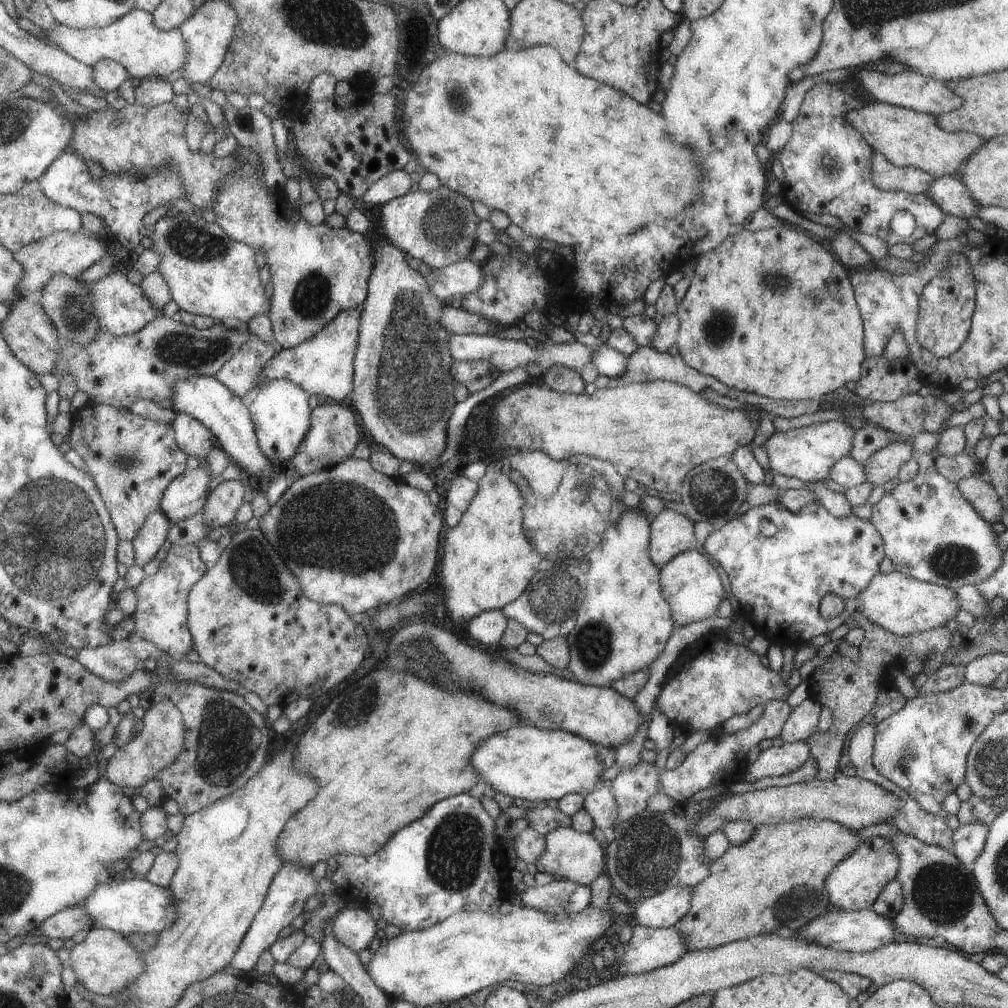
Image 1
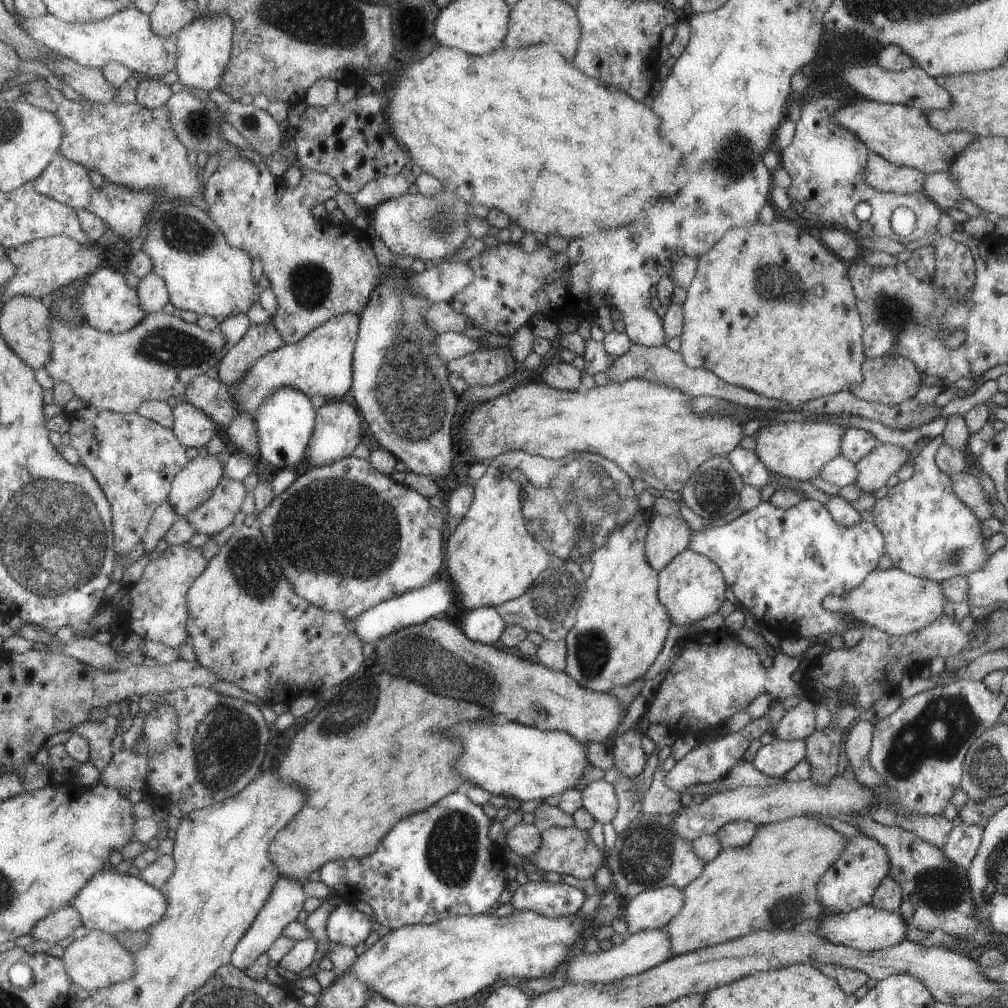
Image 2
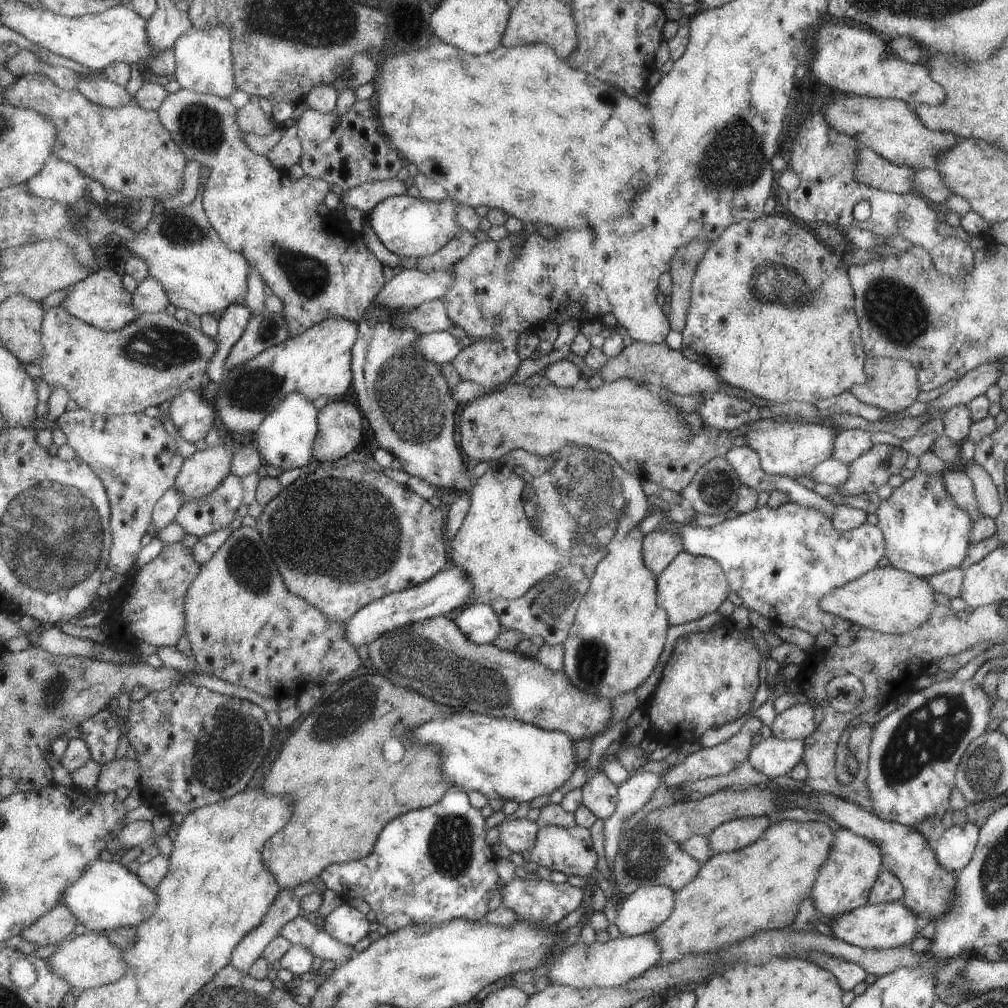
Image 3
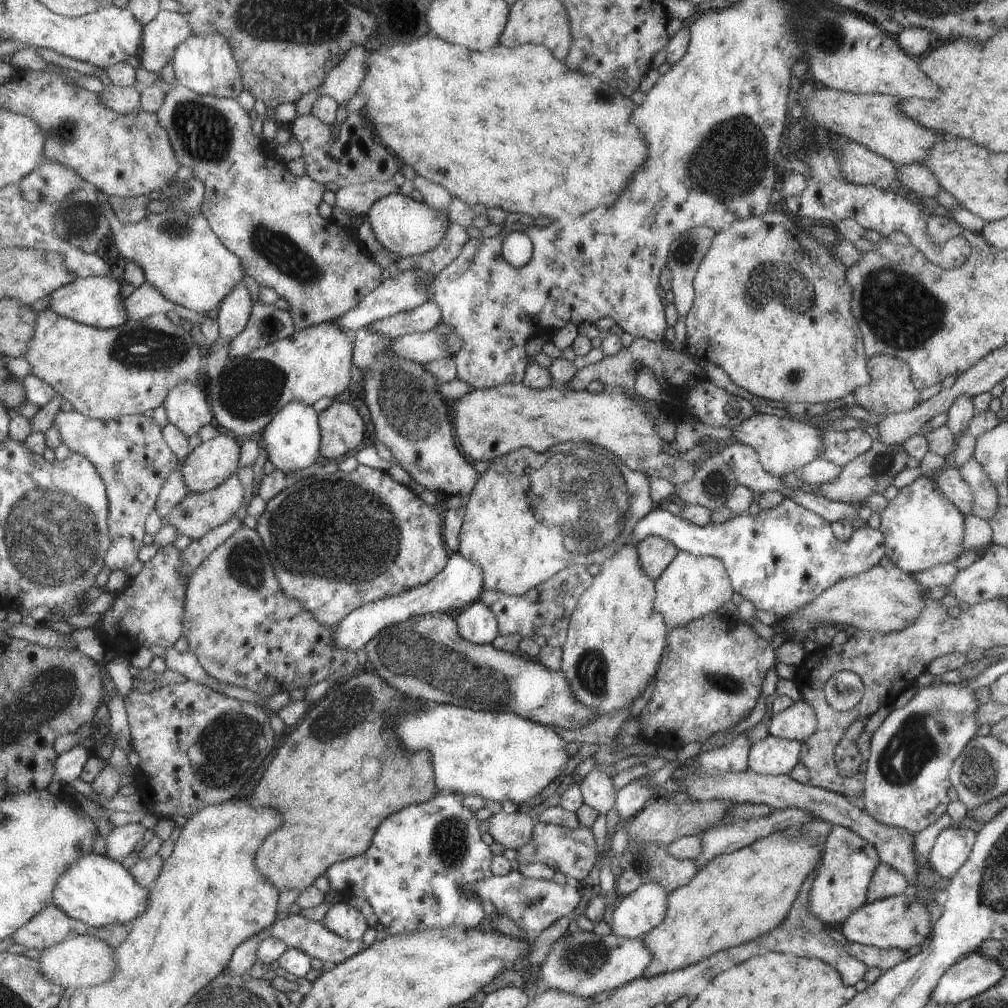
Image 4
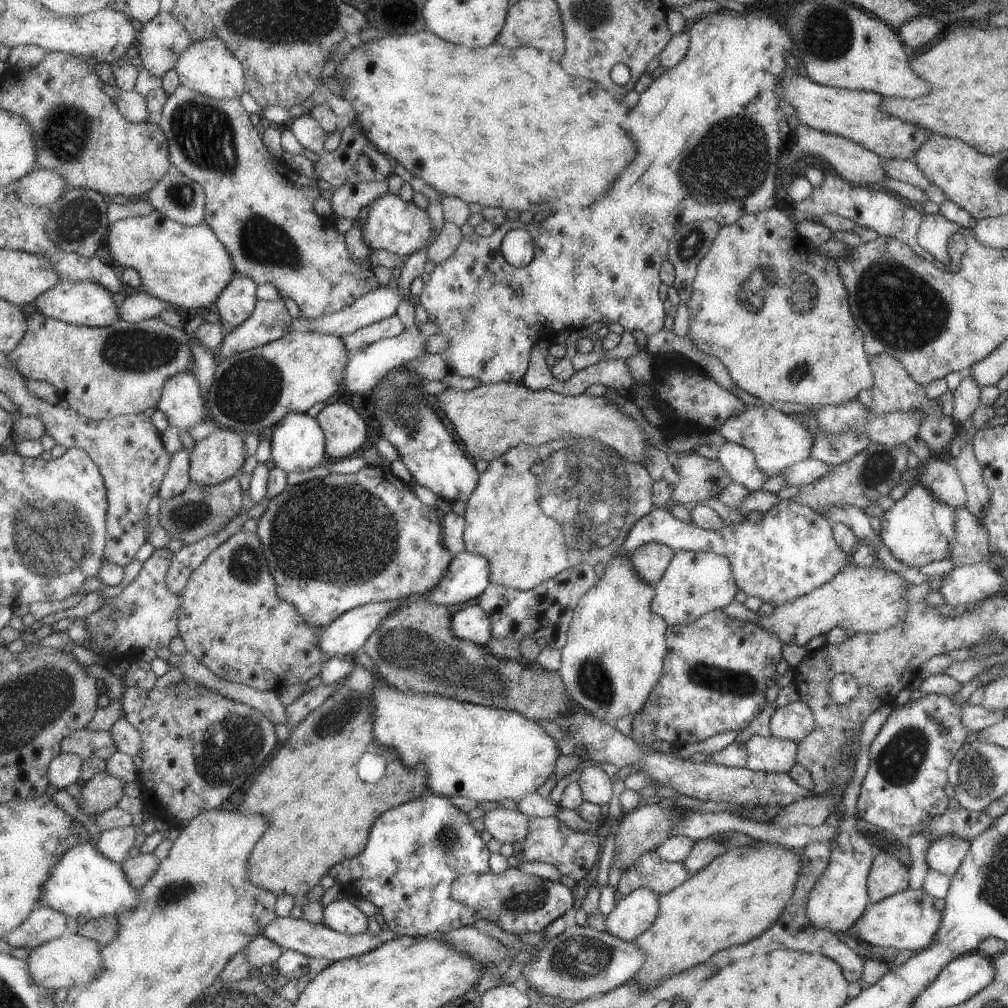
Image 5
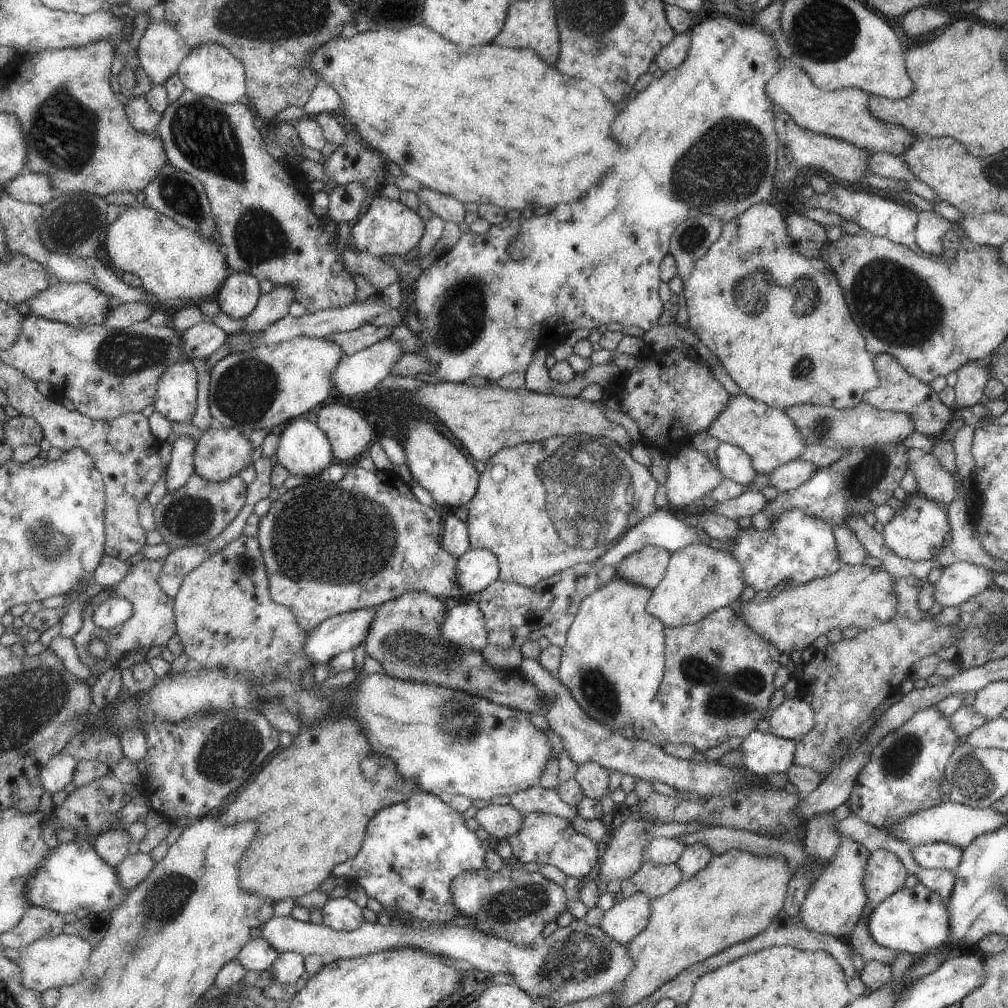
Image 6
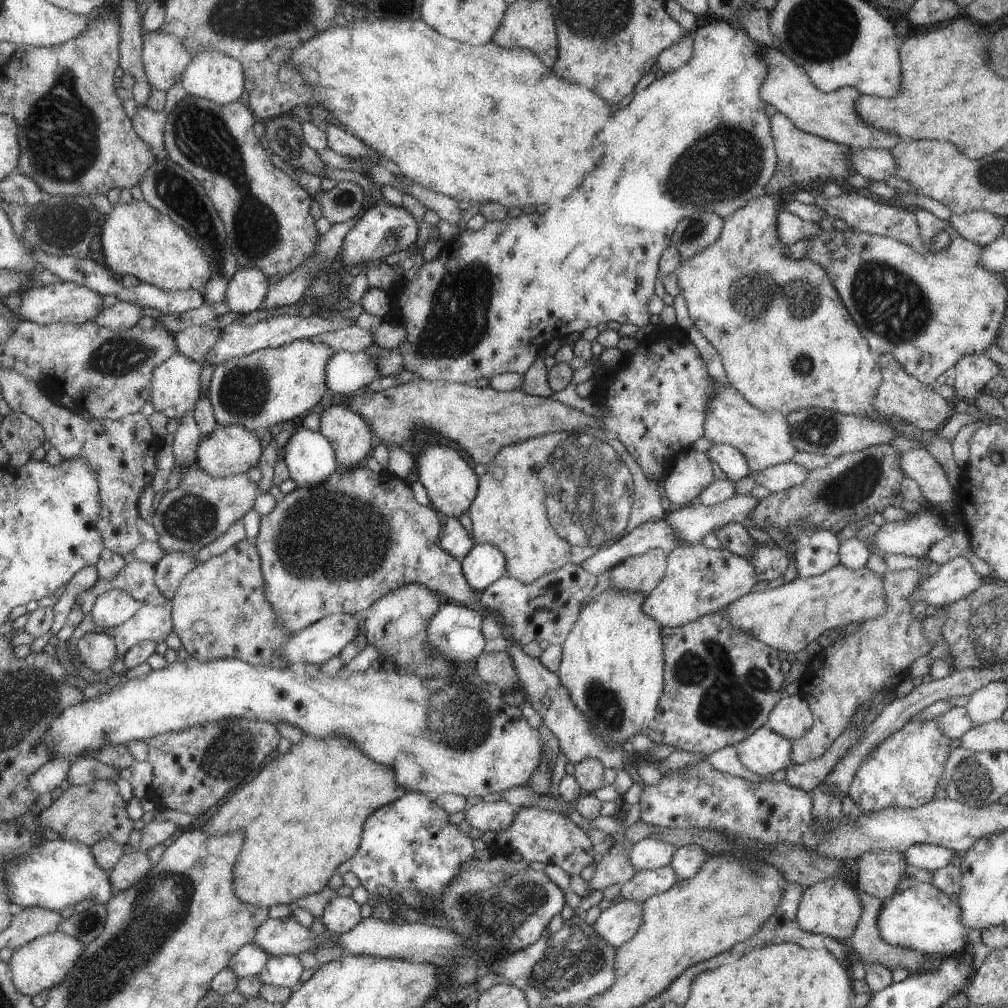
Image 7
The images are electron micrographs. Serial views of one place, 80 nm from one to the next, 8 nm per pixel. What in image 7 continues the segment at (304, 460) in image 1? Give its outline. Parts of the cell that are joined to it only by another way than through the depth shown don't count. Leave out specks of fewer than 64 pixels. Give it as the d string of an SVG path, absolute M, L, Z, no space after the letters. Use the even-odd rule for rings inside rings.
M333 404L319 415L318 431L329 440L339 467L357 467L371 450L371 432L364 418L341 404Z

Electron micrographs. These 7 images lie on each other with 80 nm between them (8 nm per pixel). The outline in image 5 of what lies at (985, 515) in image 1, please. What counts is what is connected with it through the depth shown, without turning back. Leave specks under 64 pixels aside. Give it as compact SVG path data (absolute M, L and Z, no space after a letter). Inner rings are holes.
M931 455L924 465L920 465L918 482L952 509L964 507L966 494L960 481L961 475L951 462L943 462L937 456Z

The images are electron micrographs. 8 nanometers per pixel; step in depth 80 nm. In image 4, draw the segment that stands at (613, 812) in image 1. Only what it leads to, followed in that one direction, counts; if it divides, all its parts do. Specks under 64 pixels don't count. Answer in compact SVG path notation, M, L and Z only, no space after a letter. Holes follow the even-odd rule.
M595 768L577 782L582 802L595 809L598 814L606 814L614 806L617 791L611 779L605 771Z

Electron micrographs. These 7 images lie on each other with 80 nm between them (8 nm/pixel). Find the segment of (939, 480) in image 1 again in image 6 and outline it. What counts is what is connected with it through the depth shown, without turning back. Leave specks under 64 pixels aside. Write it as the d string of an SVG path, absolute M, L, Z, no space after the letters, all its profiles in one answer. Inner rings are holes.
M919 493L909 494L903 502L906 504L901 509L894 510L891 519L883 525L882 539L887 548L898 557L910 561L926 561L931 559L936 550L939 551L943 545L951 540L951 529L947 518L946 509L943 505L921 496Z

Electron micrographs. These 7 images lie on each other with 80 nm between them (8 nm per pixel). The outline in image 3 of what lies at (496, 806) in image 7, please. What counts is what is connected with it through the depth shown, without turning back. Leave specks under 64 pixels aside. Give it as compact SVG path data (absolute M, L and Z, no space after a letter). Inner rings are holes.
M505 817L498 824L498 840L503 842L511 852L529 850L535 842L538 824L527 819Z

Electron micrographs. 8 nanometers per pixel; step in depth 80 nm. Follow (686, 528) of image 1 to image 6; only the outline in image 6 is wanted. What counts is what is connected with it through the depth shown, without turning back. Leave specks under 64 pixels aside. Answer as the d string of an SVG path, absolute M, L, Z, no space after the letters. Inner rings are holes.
M644 546L623 558L615 566L615 575L652 591L666 572L670 553L663 547Z

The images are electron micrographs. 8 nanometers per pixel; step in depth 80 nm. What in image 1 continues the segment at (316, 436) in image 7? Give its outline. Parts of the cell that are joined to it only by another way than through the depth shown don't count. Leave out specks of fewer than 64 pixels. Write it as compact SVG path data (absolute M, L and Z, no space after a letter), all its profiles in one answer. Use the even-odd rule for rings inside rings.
M274 380L265 382L263 388L258 391L249 402L259 444L263 455L278 468L282 468L298 452L299 445L310 430L311 408L308 404L308 395L287 380Z

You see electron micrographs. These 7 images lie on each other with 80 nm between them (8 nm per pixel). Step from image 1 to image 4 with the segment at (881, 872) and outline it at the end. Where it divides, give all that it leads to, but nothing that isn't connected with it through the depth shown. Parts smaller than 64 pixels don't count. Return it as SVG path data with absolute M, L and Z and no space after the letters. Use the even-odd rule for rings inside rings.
M839 825L830 830L822 846L821 858L810 886L809 909L828 929L835 931L854 910L868 902L866 890L881 858L866 839Z

